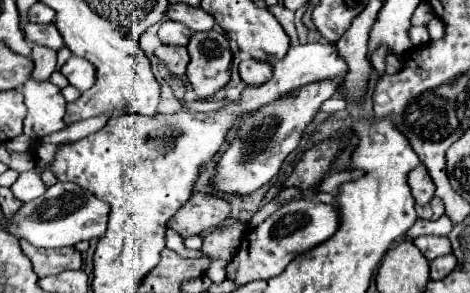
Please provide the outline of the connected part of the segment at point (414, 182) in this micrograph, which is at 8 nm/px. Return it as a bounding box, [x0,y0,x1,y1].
[408,164,434,206]

